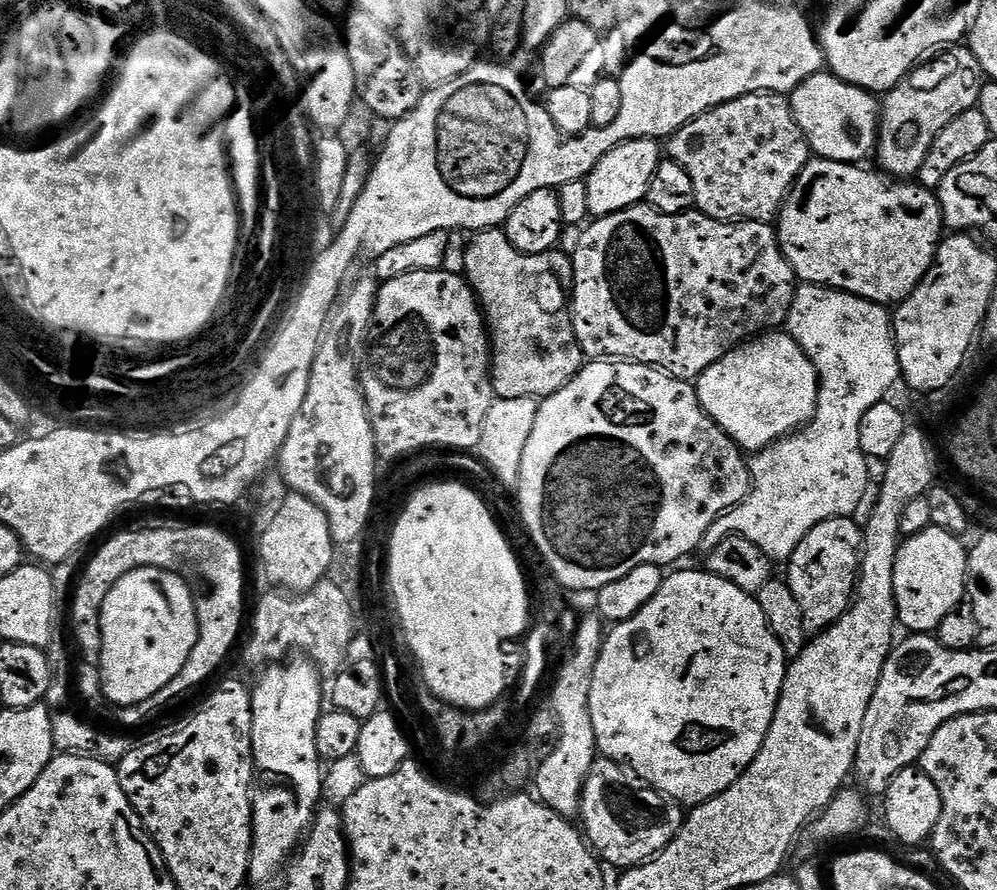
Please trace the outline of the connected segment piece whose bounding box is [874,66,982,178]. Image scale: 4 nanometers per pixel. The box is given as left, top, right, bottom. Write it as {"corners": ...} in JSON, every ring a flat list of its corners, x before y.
{"corners":[[969,66,946,73,933,88,911,88,908,82,901,82,883,93,882,103,878,108,880,126,874,149,874,160,881,164,879,167,893,178,915,177,922,166,922,158,930,154,934,138,938,138,942,129,949,122,954,122,958,114,979,105,981,87,980,69]]}

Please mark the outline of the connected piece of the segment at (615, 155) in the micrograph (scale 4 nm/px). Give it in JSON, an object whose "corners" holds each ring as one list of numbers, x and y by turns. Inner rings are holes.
{"corners":[[631,140,610,150,584,180,589,217,609,216,641,203,647,197,652,175,661,159,662,148,655,140]]}

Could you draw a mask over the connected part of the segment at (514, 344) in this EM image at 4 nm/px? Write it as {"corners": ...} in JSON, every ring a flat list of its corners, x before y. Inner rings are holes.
{"corners":[[499,227,477,231,473,236,476,237,466,244,463,277,476,295,486,321,493,393,501,400,530,398,539,402,573,380,586,360,572,333,570,300,566,295,566,281,570,276,569,257,560,250,542,254,519,252]]}

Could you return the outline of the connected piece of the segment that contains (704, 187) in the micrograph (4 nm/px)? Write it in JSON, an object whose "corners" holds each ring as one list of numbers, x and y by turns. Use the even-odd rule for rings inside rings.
{"corners":[[755,92,742,98,720,104,695,116,689,124,683,124,666,140,666,156,690,176,694,188,694,204,699,211,715,220,775,221,784,197,792,188,800,171,810,159,806,138,794,122,792,108,783,95,770,92]]}

